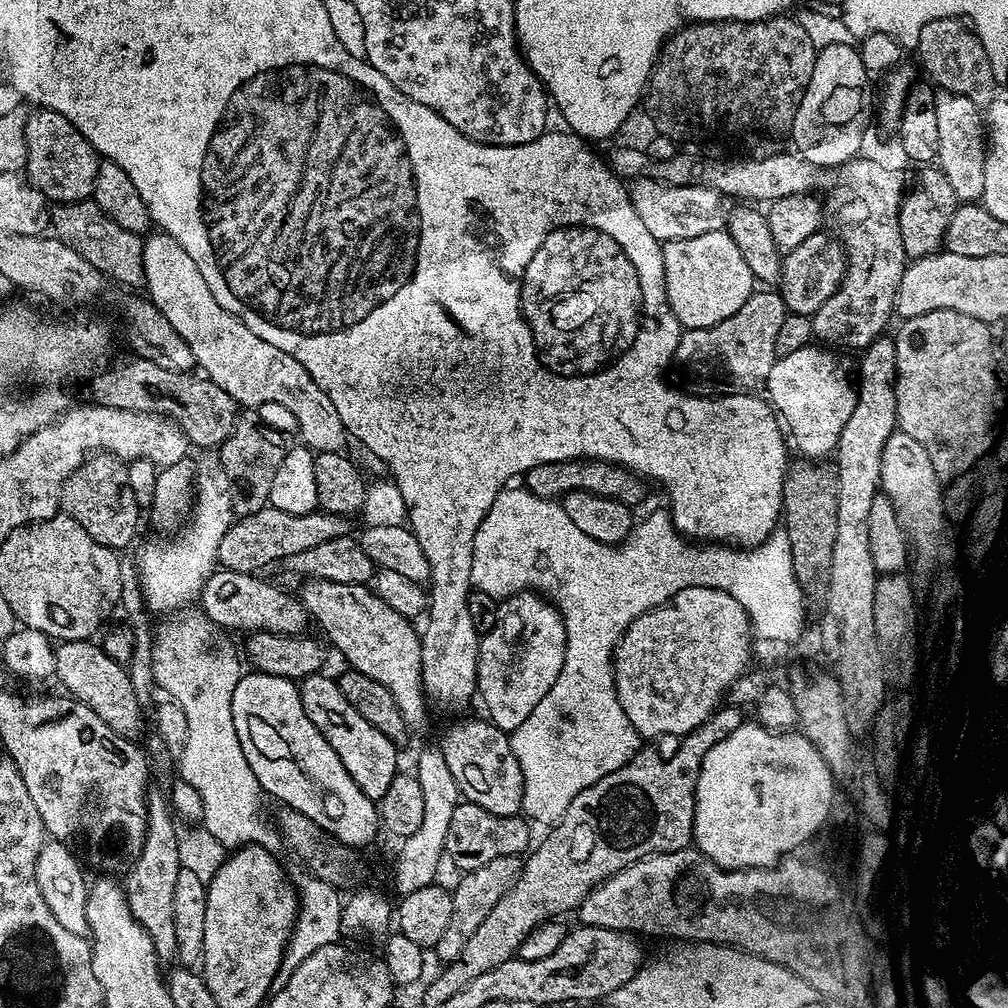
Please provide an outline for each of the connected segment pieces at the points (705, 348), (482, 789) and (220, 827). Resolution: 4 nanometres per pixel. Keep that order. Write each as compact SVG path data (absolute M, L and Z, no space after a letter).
M756 290L737 312L725 320L709 328L681 331L674 357L674 369L681 380L679 383L694 396L711 398L751 393L751 388L765 379L774 359L778 326L782 326L785 314L784 300L779 291Z
M484 718L460 720L445 730L438 749L457 784L459 795L467 803L477 804L495 816L515 816L521 811L524 779L520 763L510 750L509 733L498 730Z
M180 610L167 618L161 619L156 628L156 641L150 644L152 674L161 693L167 694L186 716L185 748L178 761L179 779L185 780L198 792L204 807L202 828L208 831L224 845L225 849L235 850L245 844L256 844L267 852L280 854L285 851L279 831L271 823L264 821L260 813L260 796L262 789L258 778L254 778L254 770L246 762L246 754L242 754L242 742L238 742L238 734L234 730L232 717L232 699L234 686L238 686L242 669L241 661L224 652L204 652L212 644L214 625L199 610Z

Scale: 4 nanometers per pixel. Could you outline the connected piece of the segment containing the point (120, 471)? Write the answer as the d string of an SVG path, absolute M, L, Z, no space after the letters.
M94 452L85 456L82 466L78 466L62 486L60 512L74 518L94 542L113 550L127 549L127 544L140 528L142 512L142 506L134 498L134 490L130 490L128 464L111 452Z

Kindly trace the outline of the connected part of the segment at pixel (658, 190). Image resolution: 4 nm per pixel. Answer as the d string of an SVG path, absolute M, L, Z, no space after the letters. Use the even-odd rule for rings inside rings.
M641 176L631 181L628 200L638 210L638 218L646 225L646 230L661 242L678 238L694 238L698 234L713 231L721 223L721 193L707 184L667 184L661 180L651 180Z

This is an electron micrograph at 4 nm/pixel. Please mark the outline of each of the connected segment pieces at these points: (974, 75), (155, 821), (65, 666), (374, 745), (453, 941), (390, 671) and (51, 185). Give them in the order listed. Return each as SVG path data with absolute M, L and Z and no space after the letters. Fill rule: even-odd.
M942 16L926 22L920 31L915 51L920 52L920 60L928 71L927 79L939 89L976 98L979 92L986 91L994 83L992 67L982 42L969 25L956 16Z
M155 790L146 796L146 823L144 825L144 845L140 853L127 869L128 881L123 881L122 887L128 897L130 914L137 923L148 931L148 936L154 942L157 961L175 961L177 959L177 943L174 934L173 893L174 882L181 868L179 860L179 839L176 826L170 816L170 808L165 797L159 796Z
M66 640L54 648L56 657L55 679L64 683L63 691L73 700L82 702L122 738L139 741L140 731L146 728L146 712L135 697L129 669L123 663L108 657L103 647L92 640Z
M317 674L308 676L305 680L299 681L300 701L302 710L306 710L306 718L314 722L314 726L326 738L346 768L346 774L358 786L358 790L373 802L379 802L382 794L386 794L386 789L390 782L398 775L396 768L396 748L397 745L384 733L376 729L358 714L346 702L342 696L337 681L331 676Z
M503 856L486 862L486 866L467 869L461 875L464 877L457 882L456 888L451 889L450 920L446 925L446 930L442 933L442 938L438 938L438 942L434 945L434 952L440 962L458 958L462 946L466 942L470 942L470 934L474 934L474 930L478 930L478 926L482 926L482 922L486 922L486 914L490 914L490 910L494 910L494 906L498 904L498 898L512 885L512 881L520 873L521 867L520 856Z
M309 579L298 592L298 599L309 617L328 635L327 643L344 655L347 667L376 683L393 695L401 718L409 729L424 720L426 693L420 679L420 638L409 617L383 602L367 583L338 584L332 581Z
M36 108L28 113L24 133L26 134L26 162L24 163L26 179L43 194L45 200L57 205L87 200L91 197L94 190L94 178L98 178L101 157L96 155L94 146L90 146L90 142L82 138L80 131L69 120L62 118L62 114L49 108Z

